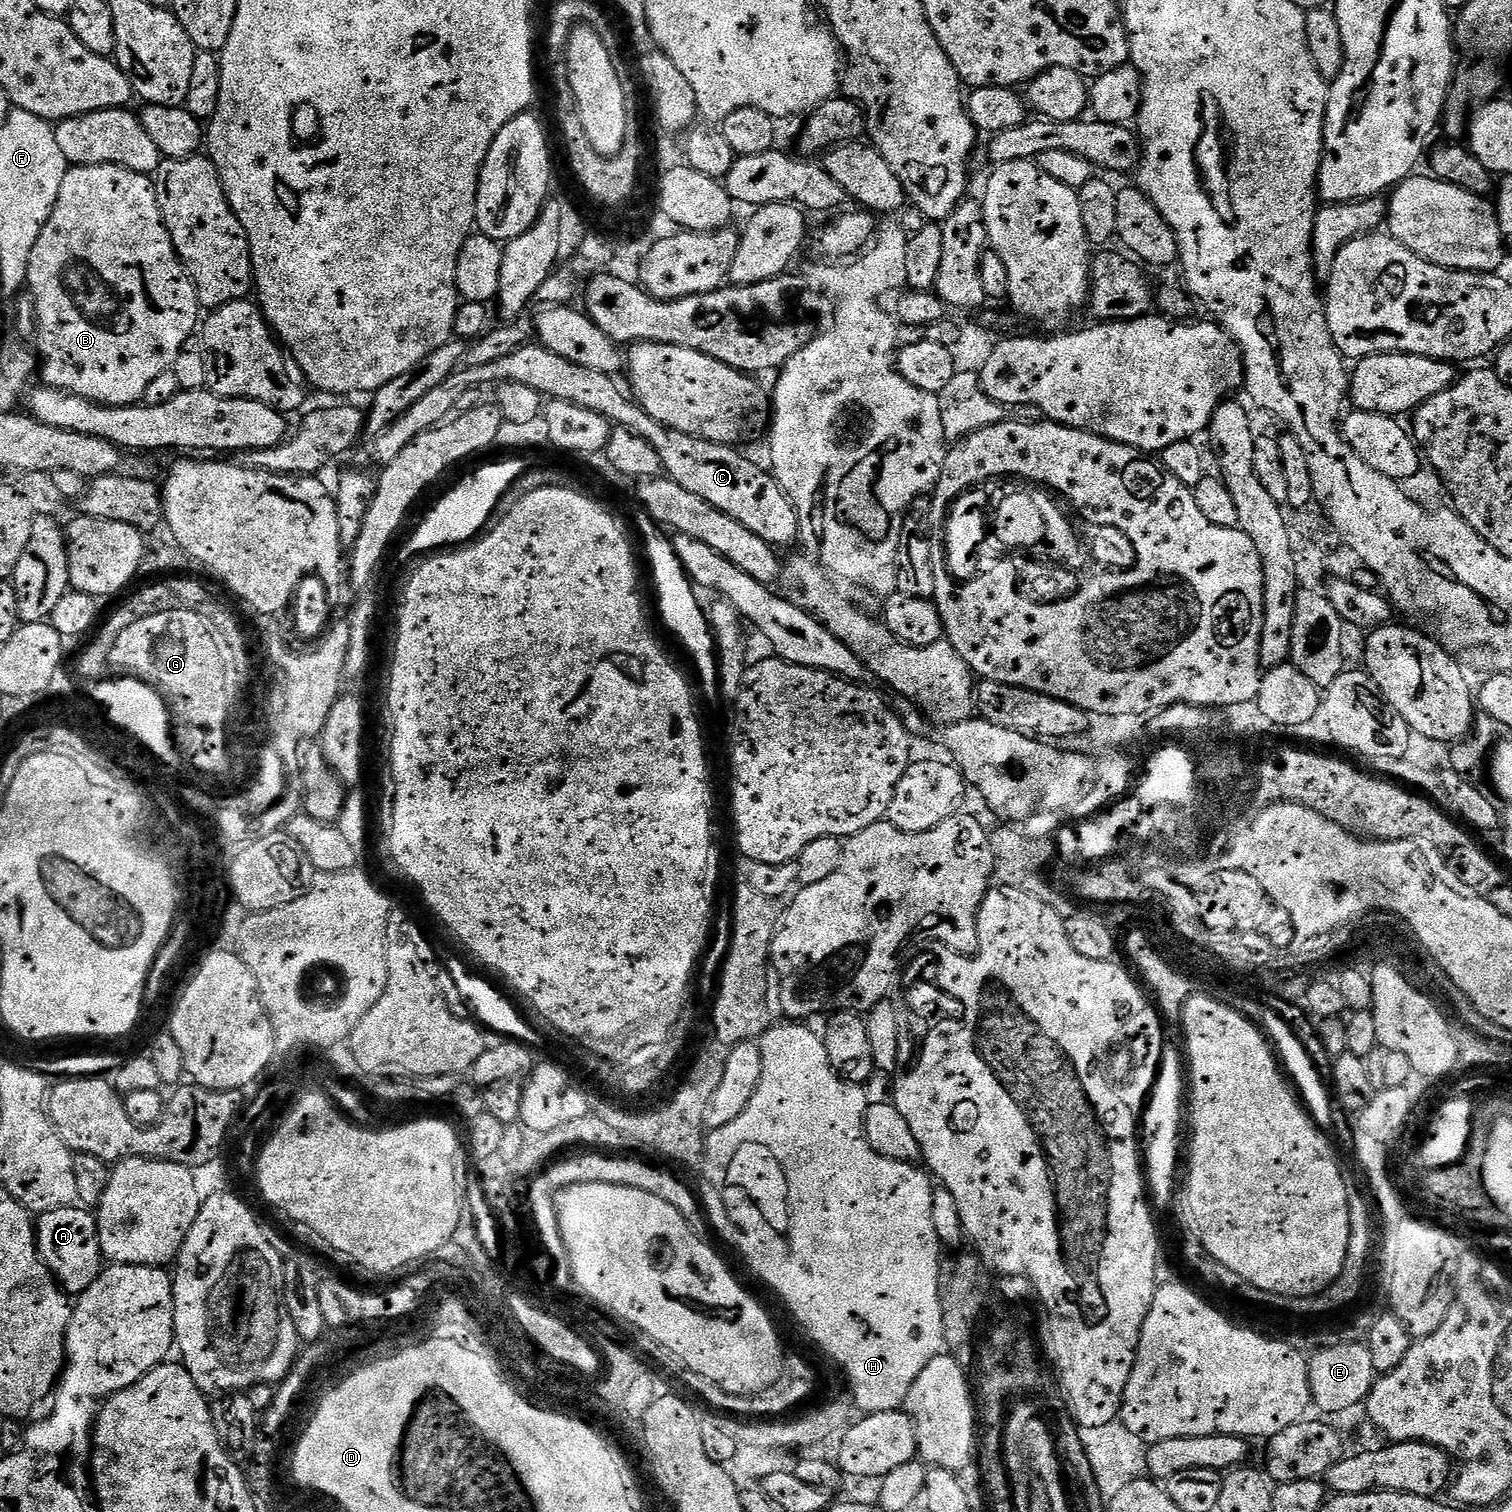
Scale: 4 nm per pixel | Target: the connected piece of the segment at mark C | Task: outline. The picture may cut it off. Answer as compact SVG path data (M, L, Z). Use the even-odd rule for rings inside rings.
M529 342L523 348L514 350L514 354L508 354L506 358L498 358L495 362L486 362L486 366L461 367L452 372L450 378L446 378L446 382L438 382L438 386L434 386L434 390L430 390L430 394L426 394L421 401L416 402L391 427L379 433L380 438L376 442L377 465L383 466L394 462L394 458L398 458L398 454L402 454L402 450L406 450L406 446L410 446L410 442L414 442L414 438L418 438L424 432L429 432L431 428L439 428L441 424L445 423L457 411L458 400L462 394L467 394L475 388L484 388L489 386L488 384L492 384L491 386L517 384L518 386L528 386L530 390L538 390L538 394L549 401L561 400L572 403L574 406L584 407L586 410L606 418L612 426L625 428L630 430L630 434L638 434L642 438L646 438L646 442L650 442L650 446L654 446L654 450L658 450L661 469L666 473L669 480L678 482L678 486L690 490L690 494L698 494L698 498L702 498L702 502L710 502L710 506L714 506L714 510L722 510L722 514L734 518L734 522L742 522L742 526L746 526L746 530L754 530L754 534L758 534L758 538L762 538L771 546L782 548L782 546L794 544L799 539L800 519L795 505L777 482L775 475L767 467L764 467L765 469L759 468L754 461L747 460L740 452L735 452L737 450L735 447L727 444L715 444L709 440L691 436L682 430L674 430L670 426L650 418L650 414L646 414L646 410L641 404L637 404L625 389L625 393L620 389L620 382L619 379L606 374L598 374L598 370L586 370L586 366L574 366L574 362L570 362L566 358L558 358L558 354L554 354L539 342Z

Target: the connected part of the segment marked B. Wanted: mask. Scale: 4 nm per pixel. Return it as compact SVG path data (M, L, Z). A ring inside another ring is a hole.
M78 164L69 167L66 178L62 178L62 187L58 190L58 202L54 202L54 210L38 242L34 242L34 250L30 250L26 292L33 308L36 309L34 348L38 353L38 376L44 379L41 381L49 388L81 396L86 400L92 400L95 404L104 404L107 408L130 408L139 405L146 394L146 386L150 386L150 382L154 382L158 374L166 374L172 370L174 358L178 358L178 350L186 346L186 342L197 331L202 320L196 287L192 285L188 271L181 264L172 245L168 228L164 225L153 177L142 172L126 170L117 164Z

